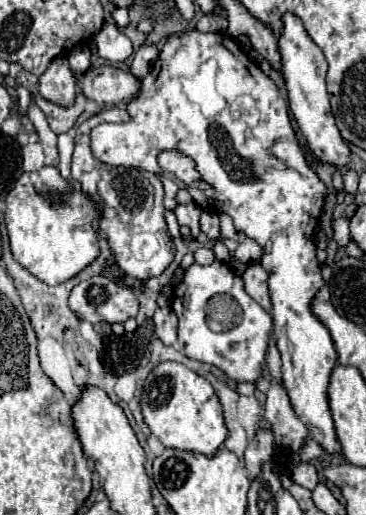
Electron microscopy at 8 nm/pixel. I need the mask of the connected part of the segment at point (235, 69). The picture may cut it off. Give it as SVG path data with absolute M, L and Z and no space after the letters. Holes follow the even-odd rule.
M189 30L181 36L169 36L149 76L145 76L141 84L141 94L127 104L127 112L131 116L127 124L99 124L91 130L93 154L111 166L133 166L173 178L179 188L189 190L197 206L203 206L211 212L215 210L229 214L237 232L257 240L257 244L263 248L261 266L269 274L267 284L273 304L273 336L283 360L283 386L287 388L297 418L309 428L313 440L317 440L329 454L339 456L341 448L327 406L327 384L329 374L337 364L337 352L329 330L311 310L319 288L327 284L321 276L321 264L317 260L317 248L313 240L315 230L319 228L319 214L327 196L327 186L307 164L297 134L291 126L285 98L281 96L277 84L247 58L233 38L223 34L205 34L199 30ZM163 150L179 150L193 158L201 180L209 184L209 188L203 190L185 186L175 174L161 170L157 156Z

